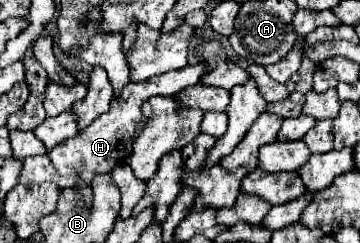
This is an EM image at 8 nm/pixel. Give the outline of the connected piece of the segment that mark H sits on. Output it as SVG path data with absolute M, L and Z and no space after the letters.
M198 63L192 67L178 69L178 71L154 75L154 77L140 81L140 83L130 81L122 89L120 97L112 101L110 109L106 113L102 113L102 117L98 117L92 125L88 125L88 129L84 129L82 133L72 137L70 141L64 141L62 145L54 147L52 151L44 153L40 157L26 157L22 161L22 171L20 171L18 183L32 185L32 183L54 181L54 185L58 185L58 187L74 187L74 185L78 185L78 181L86 183L94 175L110 173L116 167L116 163L120 163L126 157L126 147L132 145L132 135L136 135L136 131L142 125L142 119L144 119L140 113L142 103L154 95L168 95L170 97L170 95L178 93L180 89L198 83L204 71L206 71L206 65Z

